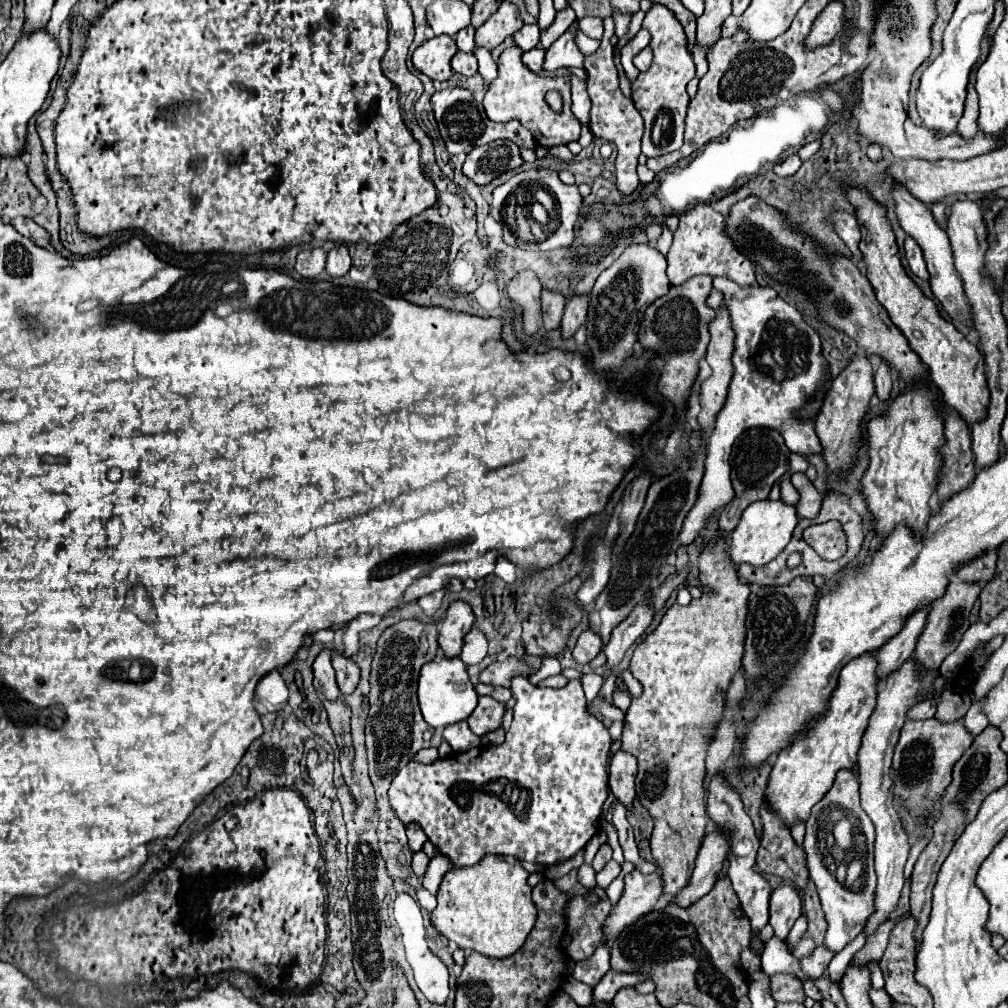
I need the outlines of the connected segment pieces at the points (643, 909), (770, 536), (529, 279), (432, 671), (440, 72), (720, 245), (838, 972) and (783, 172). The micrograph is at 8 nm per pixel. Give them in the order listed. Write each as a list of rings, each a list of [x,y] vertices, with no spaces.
[[[634,870],[626,874],[624,892],[602,926],[604,942],[608,944],[614,942],[622,932],[622,928],[634,924],[644,914],[650,914],[660,896],[662,896],[662,882],[658,880],[658,872],[642,874]]]
[[[780,500],[754,502],[744,510],[738,526],[732,530],[730,546],[728,546],[726,554],[734,566],[740,566],[744,562],[748,562],[752,566],[764,566],[786,548],[796,524],[798,524],[798,516],[796,516],[794,506],[788,506]]]
[[[532,270],[518,272],[508,284],[508,296],[524,310],[524,330],[534,334],[540,320],[540,290],[542,284]]]
[[[442,658],[440,662],[428,662],[420,672],[418,700],[420,700],[424,720],[432,728],[444,728],[444,726],[466,720],[474,712],[474,708],[478,704],[478,696],[476,696],[474,686],[472,686],[472,682],[468,678],[466,666],[462,664],[460,658],[454,658],[454,660]]]
[[[436,36],[420,44],[412,54],[412,64],[430,80],[448,80],[452,76],[450,60],[458,52],[452,36]]]
[[[698,204],[678,216],[680,224],[674,230],[674,242],[670,252],[666,254],[668,260],[668,278],[674,286],[686,282],[696,274],[710,274],[710,276],[726,276],[734,280],[738,286],[752,286],[756,284],[754,266],[752,262],[736,248],[734,240],[726,232],[726,218],[716,212],[710,204]]]
[[[861,932],[852,942],[847,944],[843,950],[837,953],[828,965],[830,982],[838,983],[844,975],[846,968],[854,954],[862,949],[866,943],[865,934]]]
[[[788,156],[784,162],[774,164],[774,172],[778,176],[792,176],[798,172],[798,168],[802,166],[802,160],[798,156]]]

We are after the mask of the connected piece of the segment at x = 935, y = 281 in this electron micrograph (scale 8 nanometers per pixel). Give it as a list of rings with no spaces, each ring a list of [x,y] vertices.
[[[894,184],[894,188],[892,188],[892,198],[894,198],[894,202],[896,202],[896,218],[898,218],[898,224],[902,226],[902,230],[904,230],[910,238],[914,238],[914,240],[918,242],[918,246],[920,246],[922,252],[924,252],[924,260],[926,260],[926,264],[928,264],[930,286],[932,286],[934,296],[942,302],[944,310],[946,310],[950,316],[958,318],[958,316],[956,316],[956,308],[958,308],[958,310],[964,312],[966,318],[970,318],[970,306],[966,304],[966,294],[964,294],[960,276],[958,276],[958,272],[956,272],[956,268],[954,268],[954,256],[952,256],[952,252],[950,252],[950,240],[946,240],[946,230],[942,230],[942,228],[936,224],[936,220],[934,220],[930,208],[928,208],[926,204],[922,204],[918,198],[914,198],[914,196],[906,190],[906,186]]]

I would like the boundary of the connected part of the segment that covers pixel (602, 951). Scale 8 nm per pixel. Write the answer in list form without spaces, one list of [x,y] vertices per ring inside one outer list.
[[[600,944],[590,958],[576,962],[572,976],[578,982],[584,982],[584,984],[594,988],[608,970],[610,970],[610,952],[608,952],[606,944]]]

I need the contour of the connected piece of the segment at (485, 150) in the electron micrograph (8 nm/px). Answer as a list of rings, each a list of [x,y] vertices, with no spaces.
[[[494,140],[482,148],[474,148],[474,152],[466,156],[462,172],[472,182],[482,186],[506,170],[518,168],[520,164],[520,148],[512,140]]]

